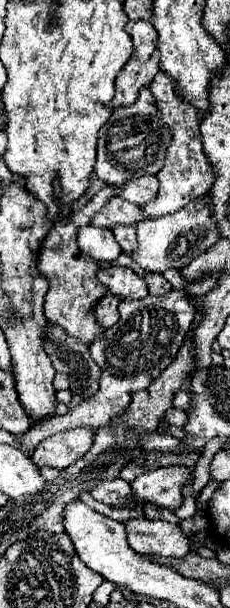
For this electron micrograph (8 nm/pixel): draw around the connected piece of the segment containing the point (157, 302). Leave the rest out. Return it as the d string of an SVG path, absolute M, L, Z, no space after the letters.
M170 290L162 296L148 294L142 300L122 300L118 312L120 320L90 344L90 354L102 372L98 392L84 398L78 406L72 406L64 416L52 414L34 422L24 434L16 436L16 440L24 448L34 450L44 438L56 432L74 428L100 430L108 426L112 418L124 414L130 404L132 392L150 386L150 382L176 358L176 352L182 346L184 336L188 334L190 324L196 316L196 308L190 304L190 298L184 290Z

